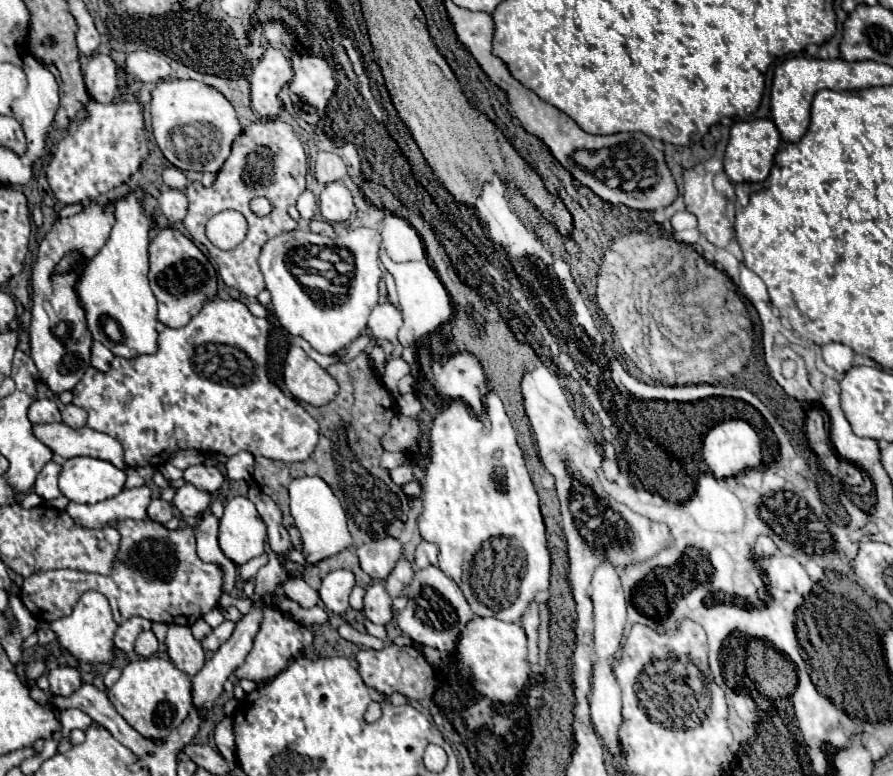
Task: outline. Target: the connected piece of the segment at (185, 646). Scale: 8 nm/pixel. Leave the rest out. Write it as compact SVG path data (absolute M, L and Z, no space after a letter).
M169 624L165 646L171 662L189 676L195 676L197 670L201 670L205 664L205 652L187 626Z

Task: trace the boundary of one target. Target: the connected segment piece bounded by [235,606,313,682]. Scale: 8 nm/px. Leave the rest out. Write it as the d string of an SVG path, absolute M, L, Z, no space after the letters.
M263 606L263 620L261 620L261 626L259 626L259 632L255 634L255 640L253 640L253 648L251 652L247 654L243 666L239 666L235 670L235 676L241 680L241 678L247 678L247 680L253 680L253 682L259 682L259 680L271 680L275 678L291 660L291 656L299 650L303 650L305 646L311 644L313 640L313 634L309 632L309 628L305 628L303 624L295 622L293 618L287 618L279 612L277 606Z

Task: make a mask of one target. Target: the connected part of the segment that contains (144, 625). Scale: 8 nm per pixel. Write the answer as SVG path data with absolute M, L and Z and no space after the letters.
M129 618L125 624L121 624L115 632L115 638L113 638L113 644L115 648L123 650L123 652L131 652L133 650L133 644L135 644L135 638L139 632L143 630L151 630L151 622L145 620L145 618Z

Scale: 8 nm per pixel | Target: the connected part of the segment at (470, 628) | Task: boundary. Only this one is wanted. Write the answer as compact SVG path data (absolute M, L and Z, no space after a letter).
M475 616L473 620L467 622L465 630L459 634L455 650L459 674L471 686L475 686L479 694L499 702L513 702L531 680L531 670L525 662L525 656L527 656L527 636L521 626L481 616Z

